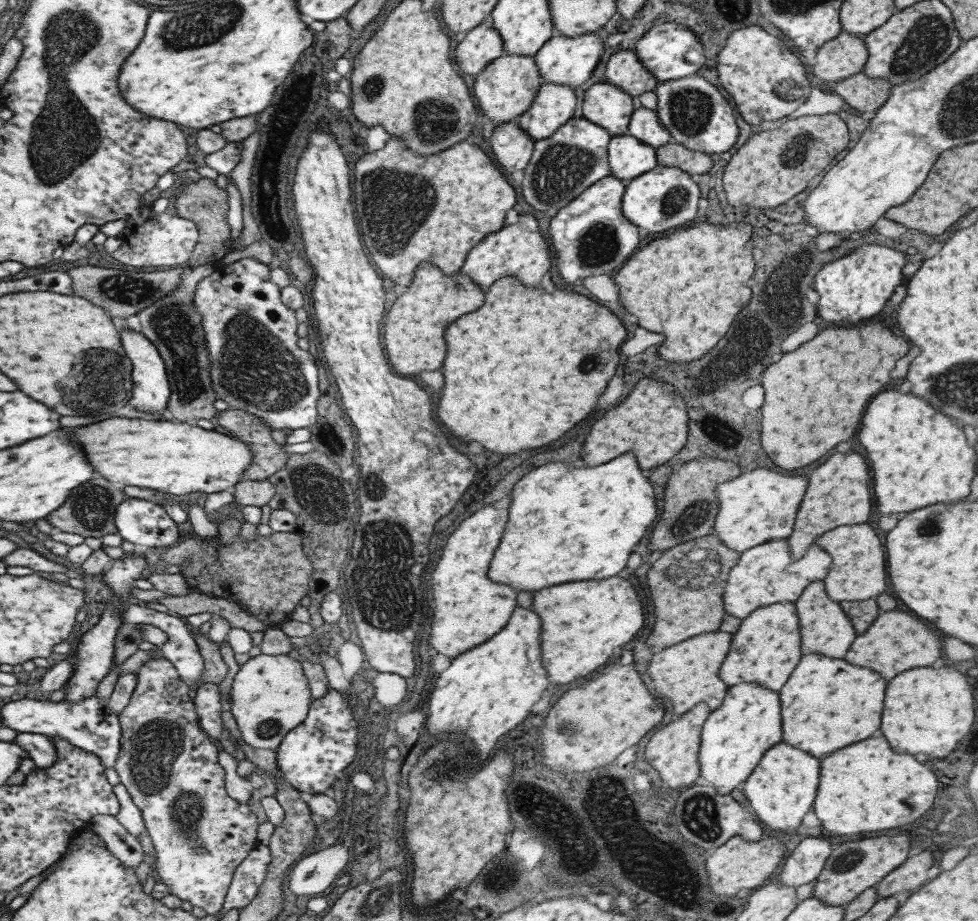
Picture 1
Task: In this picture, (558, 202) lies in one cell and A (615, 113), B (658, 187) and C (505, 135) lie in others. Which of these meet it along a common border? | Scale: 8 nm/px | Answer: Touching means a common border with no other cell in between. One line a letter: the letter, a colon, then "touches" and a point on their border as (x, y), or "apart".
A: touches (596, 125)
B: apart
C: touches (530, 155)

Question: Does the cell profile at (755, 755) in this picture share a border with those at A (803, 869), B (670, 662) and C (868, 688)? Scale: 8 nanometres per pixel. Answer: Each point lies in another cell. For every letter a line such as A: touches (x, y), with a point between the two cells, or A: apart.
A: apart
B: touches (720, 702)
C: touches (780, 715)

